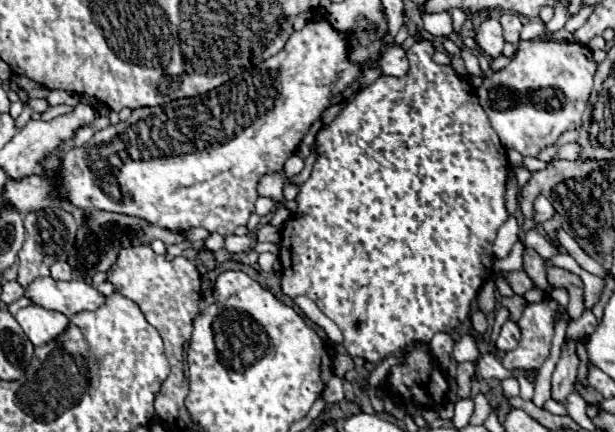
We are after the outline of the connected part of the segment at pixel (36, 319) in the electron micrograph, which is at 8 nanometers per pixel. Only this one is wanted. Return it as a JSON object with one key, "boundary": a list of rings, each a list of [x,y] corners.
{"boundary":[[[28,306],[16,314],[18,324],[32,340],[34,346],[42,346],[58,338],[68,328],[68,318],[60,312],[42,308],[42,306]]]}

